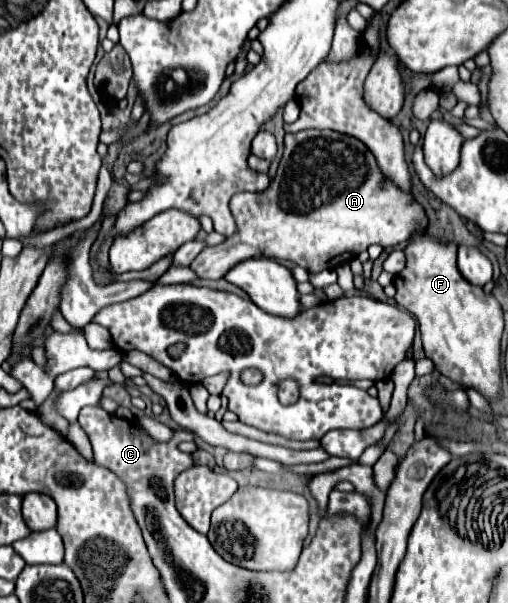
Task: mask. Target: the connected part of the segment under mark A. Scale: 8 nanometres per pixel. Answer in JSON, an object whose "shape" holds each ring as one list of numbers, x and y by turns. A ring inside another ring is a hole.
{"shape":[[319,129,287,133,285,153,271,185,261,193,237,193,231,199,231,213,235,215,237,231,221,245,201,251,189,265,199,279,221,279,237,263,259,255,277,261,293,261,313,275,323,269,337,267,339,263,349,263,373,243,381,247,395,247,407,241,413,231,427,227,425,209,413,199,413,195,407,195,383,177,375,157,359,139,337,131]]}

